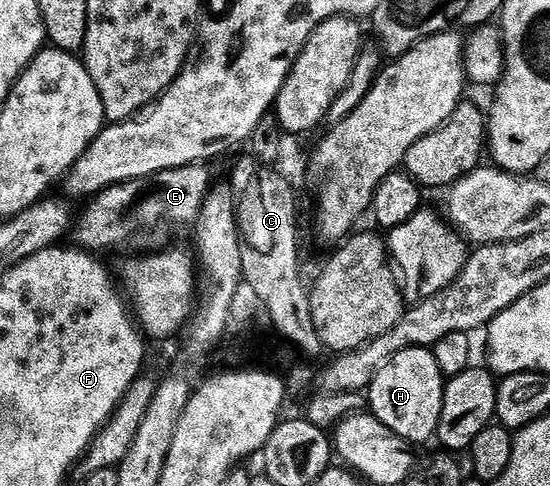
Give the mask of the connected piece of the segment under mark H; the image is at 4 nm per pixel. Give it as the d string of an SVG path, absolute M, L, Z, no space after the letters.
M415 346L413 350L398 352L398 356L394 356L394 360L390 360L390 364L382 368L382 372L378 372L378 376L367 391L366 397L372 401L371 413L375 414L376 419L382 424L386 424L386 428L390 428L393 434L404 439L405 443L413 444L412 442L431 439L438 428L438 420L442 412L445 381L445 376L438 368L438 360L434 360L431 349Z

